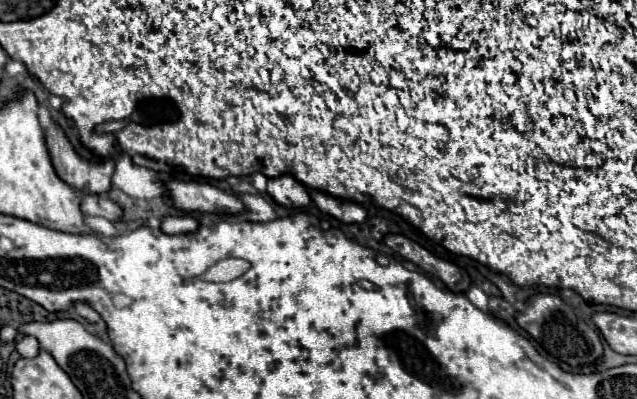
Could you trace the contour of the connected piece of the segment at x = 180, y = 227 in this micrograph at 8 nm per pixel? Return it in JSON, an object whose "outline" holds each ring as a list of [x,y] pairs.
{"outline":[[[190,214],[184,216],[166,216],[162,220],[162,232],[176,236],[176,234],[186,234],[186,232],[196,232],[198,230],[198,220],[192,218]]]}

